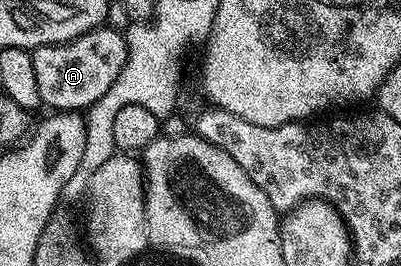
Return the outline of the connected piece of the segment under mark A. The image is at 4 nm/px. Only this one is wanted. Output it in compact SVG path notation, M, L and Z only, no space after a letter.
M97 26L68 42L37 46L31 51L44 107L52 106L55 112L83 112L113 88L113 80L127 62L127 39L109 26Z

